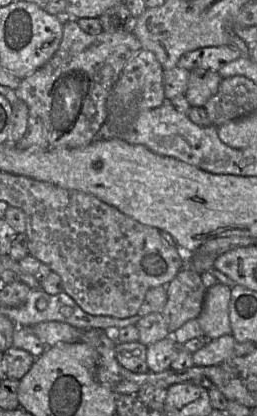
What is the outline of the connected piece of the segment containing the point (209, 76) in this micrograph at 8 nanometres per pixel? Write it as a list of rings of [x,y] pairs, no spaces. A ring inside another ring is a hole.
[[[203,68],[191,69],[185,96],[192,106],[204,107],[208,99],[213,96],[223,77],[218,71]]]

